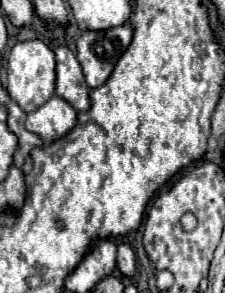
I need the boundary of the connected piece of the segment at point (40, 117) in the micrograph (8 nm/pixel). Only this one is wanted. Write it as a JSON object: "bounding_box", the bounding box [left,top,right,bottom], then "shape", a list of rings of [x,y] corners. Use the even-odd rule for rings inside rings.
{"bounding_box":[25,95,77,145],"shape":[[[53,95],[45,105],[27,115],[25,127],[31,133],[37,133],[47,145],[49,141],[57,141],[57,137],[65,137],[69,129],[77,123],[77,111],[61,97]]]}

